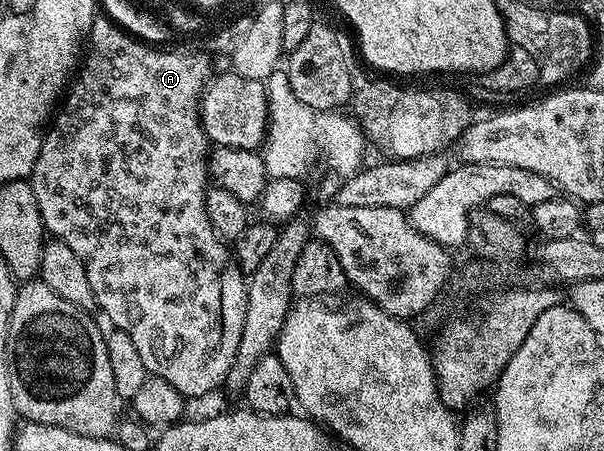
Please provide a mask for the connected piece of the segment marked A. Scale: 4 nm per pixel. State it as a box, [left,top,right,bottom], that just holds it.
[28,16,248,400]

